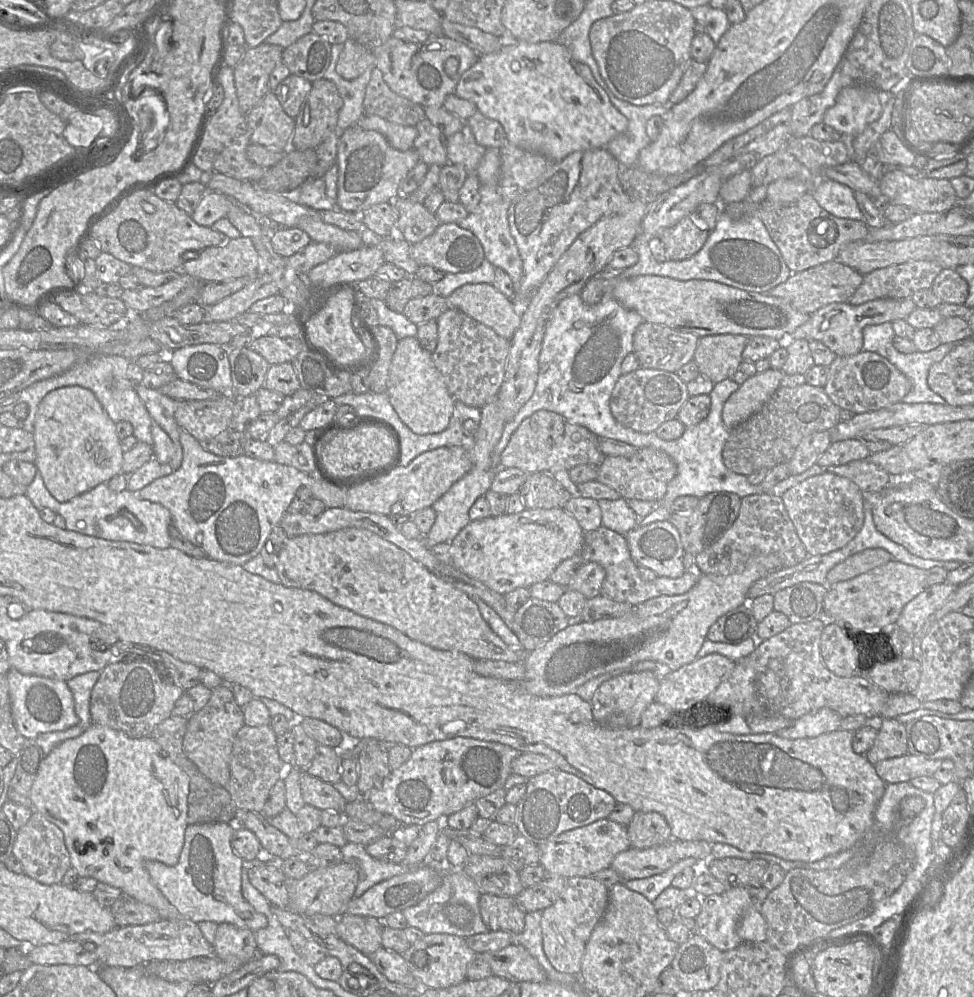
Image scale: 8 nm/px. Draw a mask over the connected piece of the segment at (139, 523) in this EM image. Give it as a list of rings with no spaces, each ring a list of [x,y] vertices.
[[[37,471],[25,495],[38,510],[47,507],[61,515],[65,519],[68,530],[106,540],[133,542],[159,549],[170,546],[168,528],[171,524],[171,514],[169,510],[161,504],[141,499],[127,489],[114,492],[109,489],[107,483],[101,483],[69,501],[60,502],[50,494],[41,473]]]

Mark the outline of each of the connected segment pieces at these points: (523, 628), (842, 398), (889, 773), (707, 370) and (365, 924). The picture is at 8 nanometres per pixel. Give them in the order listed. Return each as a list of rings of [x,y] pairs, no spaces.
[[[530,597],[514,616],[513,632],[528,652],[542,646],[572,622],[557,602]]]
[[[861,351],[851,356],[837,356],[828,368],[828,379],[823,389],[835,405],[855,414],[902,402],[911,390],[908,378],[886,358],[874,352]]]
[[[906,754],[880,761],[874,767],[877,775],[886,784],[895,784],[909,782],[920,776],[931,777],[940,767],[942,761],[941,759],[927,759],[922,756]]]
[[[719,334],[700,337],[694,354],[693,361],[697,364],[700,375],[718,383],[731,377],[739,370],[743,362],[742,353],[747,344],[745,335]]]
[[[344,913],[338,918],[336,935],[366,955],[382,947],[384,922],[372,916]]]

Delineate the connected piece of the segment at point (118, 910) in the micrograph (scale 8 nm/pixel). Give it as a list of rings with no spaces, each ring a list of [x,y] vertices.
[[[124,893],[111,905],[110,911],[117,927],[142,925],[161,919],[153,907]]]

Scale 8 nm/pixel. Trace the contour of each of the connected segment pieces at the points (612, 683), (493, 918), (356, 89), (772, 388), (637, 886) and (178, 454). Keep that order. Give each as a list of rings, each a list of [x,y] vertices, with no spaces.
[[[648,670],[622,671],[603,682],[590,700],[594,720],[610,728],[637,727],[646,707],[655,701],[659,682],[654,673]]]
[[[481,893],[479,911],[489,930],[501,930],[518,936],[524,929],[525,912],[513,897]]]
[[[343,44],[331,45],[331,60],[323,78],[333,82],[343,100],[337,121],[337,131],[343,131],[357,124],[365,116],[363,101],[365,90],[370,81],[372,70],[376,67],[372,63],[363,74],[353,80],[345,80],[336,72],[336,64]]]
[[[770,368],[748,377],[724,403],[724,425],[731,429],[755,414],[780,387],[784,376],[781,370]]]
[[[692,857],[685,858],[679,860],[660,874],[648,878],[625,880],[620,883],[624,883],[629,890],[642,894],[653,904],[653,901],[658,897],[658,895],[671,886],[671,882],[675,876],[685,868],[691,866],[698,866],[700,868],[700,862]]]
[[[142,383],[135,385],[134,389],[147,408],[153,421],[173,441],[175,453],[168,465],[172,469],[178,469],[182,463],[183,450],[179,441],[180,427],[175,420],[175,411],[180,405],[180,401],[164,395],[157,389],[147,388]]]

